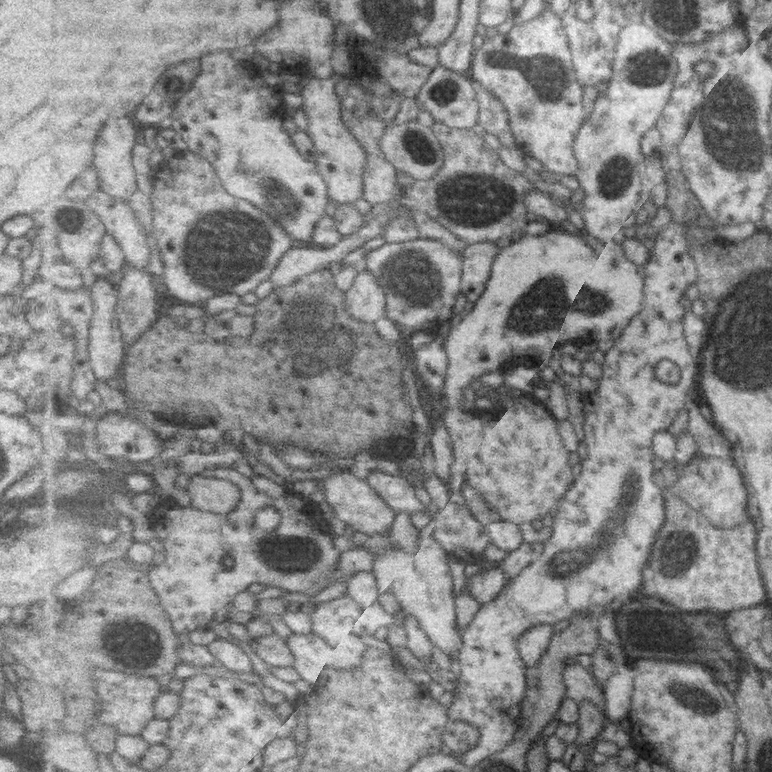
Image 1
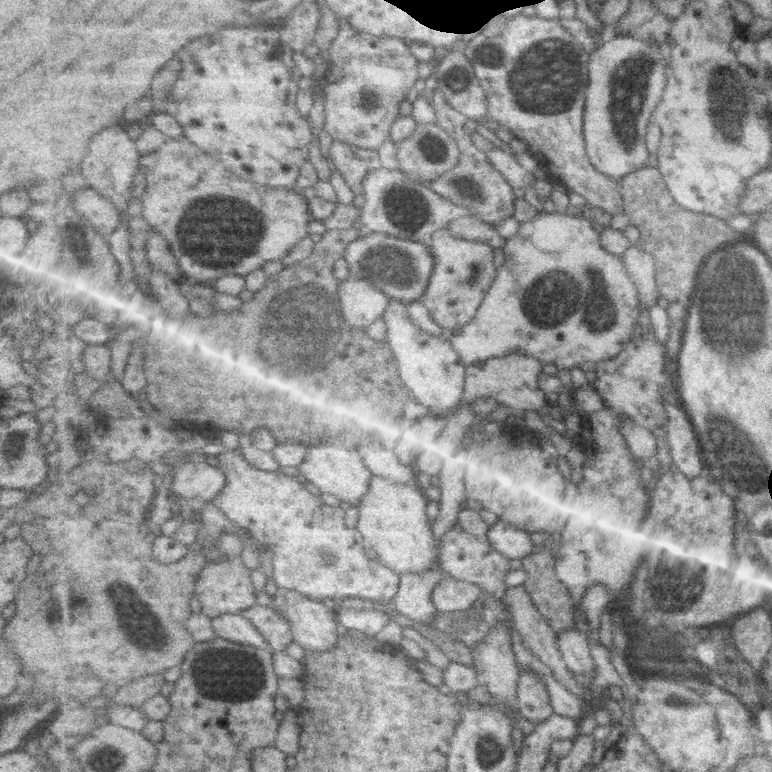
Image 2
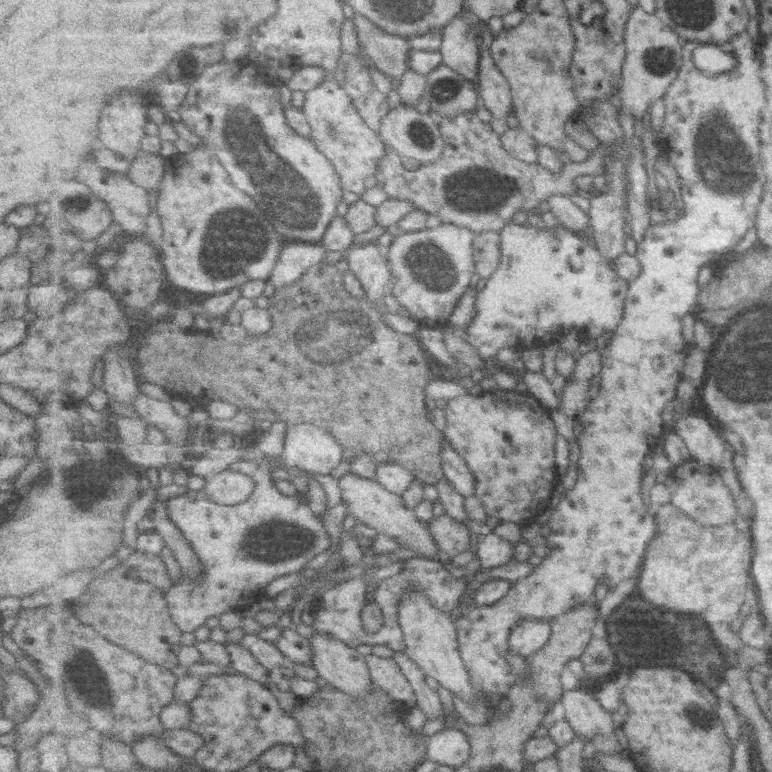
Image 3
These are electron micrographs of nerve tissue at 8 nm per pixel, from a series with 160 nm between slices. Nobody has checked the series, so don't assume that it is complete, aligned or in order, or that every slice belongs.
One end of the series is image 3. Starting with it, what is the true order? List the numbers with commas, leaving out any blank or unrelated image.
3, 1, 2

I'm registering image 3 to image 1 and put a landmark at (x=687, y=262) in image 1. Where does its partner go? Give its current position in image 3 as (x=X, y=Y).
(x=680, y=271)

